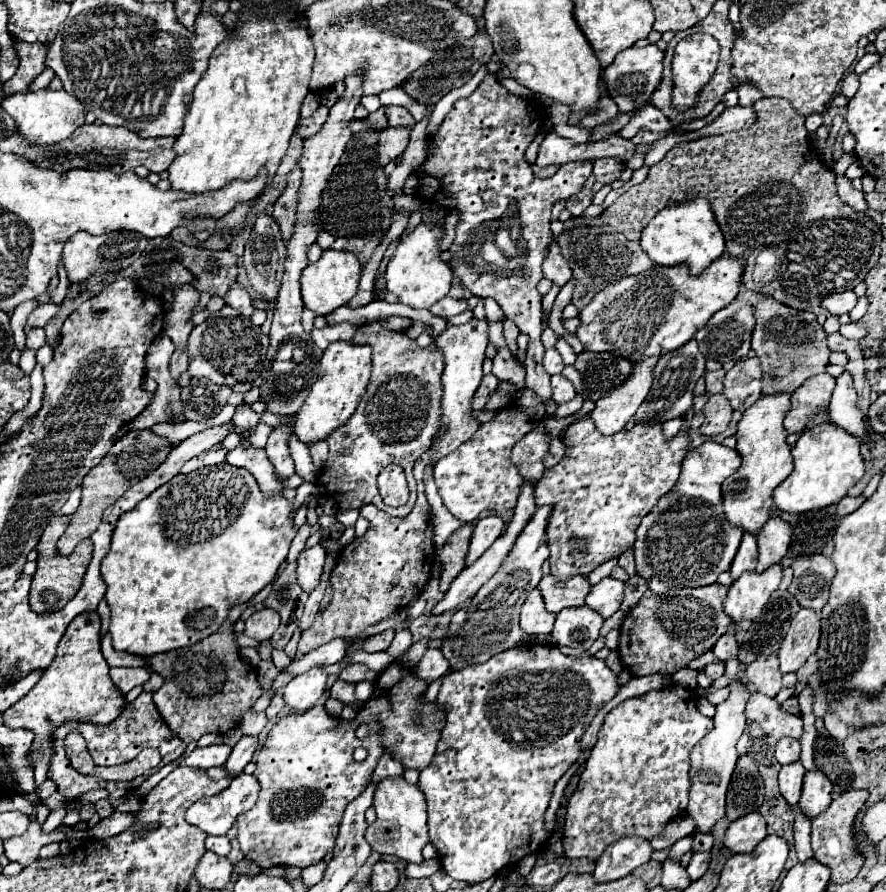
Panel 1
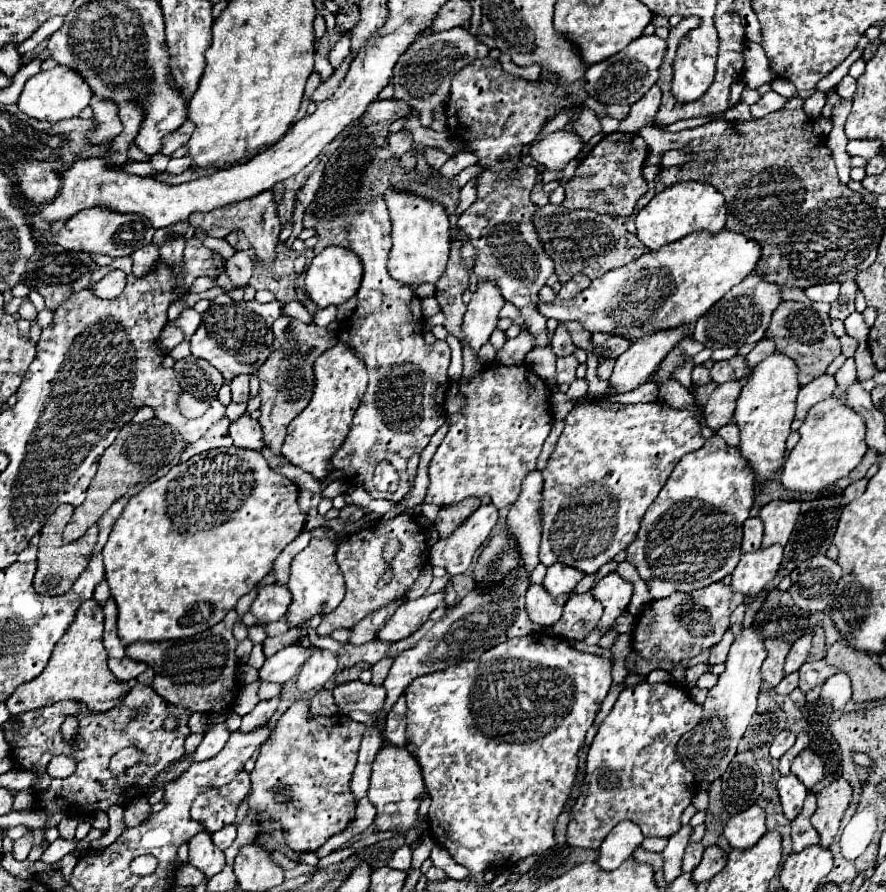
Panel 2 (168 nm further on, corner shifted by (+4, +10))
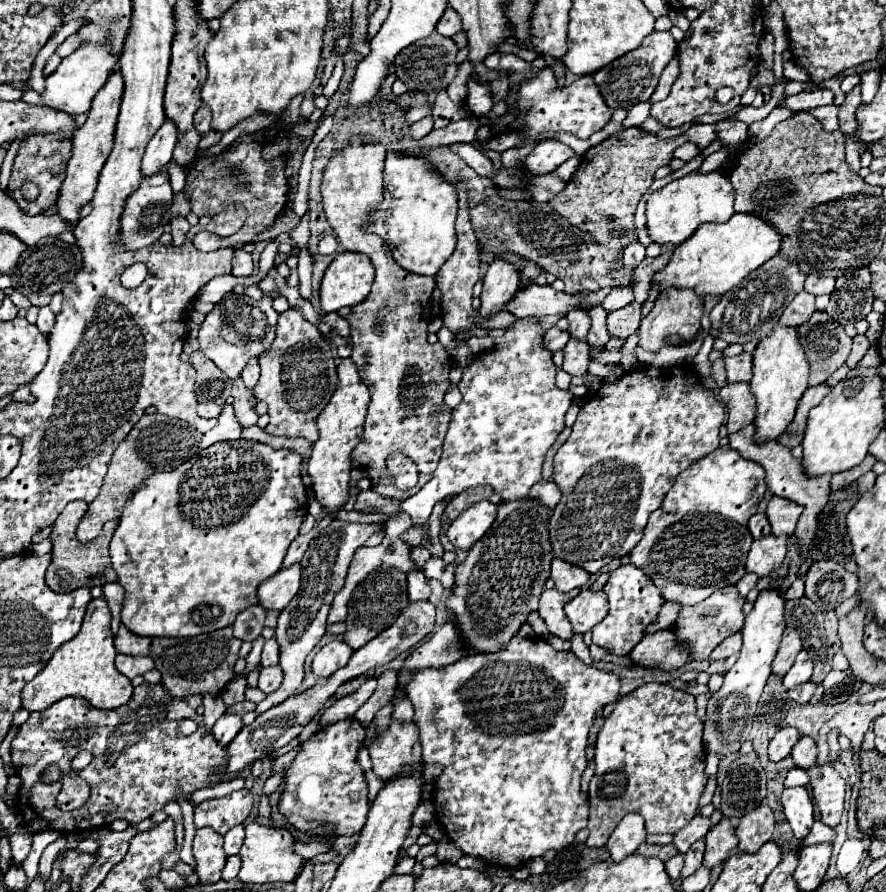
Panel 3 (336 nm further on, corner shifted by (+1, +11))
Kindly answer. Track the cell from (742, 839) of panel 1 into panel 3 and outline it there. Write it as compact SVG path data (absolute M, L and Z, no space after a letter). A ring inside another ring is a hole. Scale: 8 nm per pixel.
M767 805L755 807L753 811L745 813L735 831L739 837L739 849L745 853L755 853L763 843L771 841L773 825L773 811Z

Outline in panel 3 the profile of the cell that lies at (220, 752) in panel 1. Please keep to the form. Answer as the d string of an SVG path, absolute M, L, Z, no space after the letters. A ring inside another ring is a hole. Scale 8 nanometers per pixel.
M225 713L217 719L217 723L213 725L213 735L215 739L221 743L221 745L229 745L235 735L243 729L243 721L239 715L233 715L233 713Z

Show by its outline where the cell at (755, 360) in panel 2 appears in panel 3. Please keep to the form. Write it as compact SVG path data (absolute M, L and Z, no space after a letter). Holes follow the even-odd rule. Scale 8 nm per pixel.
M801 291L783 311L781 315L781 323L789 323L789 325L801 325L807 319L811 319L811 315L815 313L815 297L809 295L807 291Z

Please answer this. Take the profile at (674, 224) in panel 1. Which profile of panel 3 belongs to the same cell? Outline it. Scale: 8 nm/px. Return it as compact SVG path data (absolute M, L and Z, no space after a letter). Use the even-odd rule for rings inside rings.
M693 171L649 195L647 199L649 237L659 245L665 243L679 245L685 239L689 239L701 223L725 223L735 213L733 201L735 201L735 189L723 171L711 171L711 173Z

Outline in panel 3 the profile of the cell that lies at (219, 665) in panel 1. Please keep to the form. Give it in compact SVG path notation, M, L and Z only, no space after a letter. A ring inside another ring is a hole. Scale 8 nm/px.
M119 627L115 635L115 649L125 655L149 655L155 659L157 671L163 675L163 687L173 697L187 695L205 695L219 693L233 677L233 665L239 659L241 641L233 639L233 629L225 627L213 633L183 637L183 639L167 639L167 637L141 637L131 633L127 627Z

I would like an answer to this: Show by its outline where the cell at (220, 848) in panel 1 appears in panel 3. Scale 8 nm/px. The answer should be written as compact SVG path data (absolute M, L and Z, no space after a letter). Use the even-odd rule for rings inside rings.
M237 825L233 827L233 831L229 831L225 835L225 853L231 857L231 855L239 855L239 849L243 845L243 839L245 839L245 829L243 825Z

